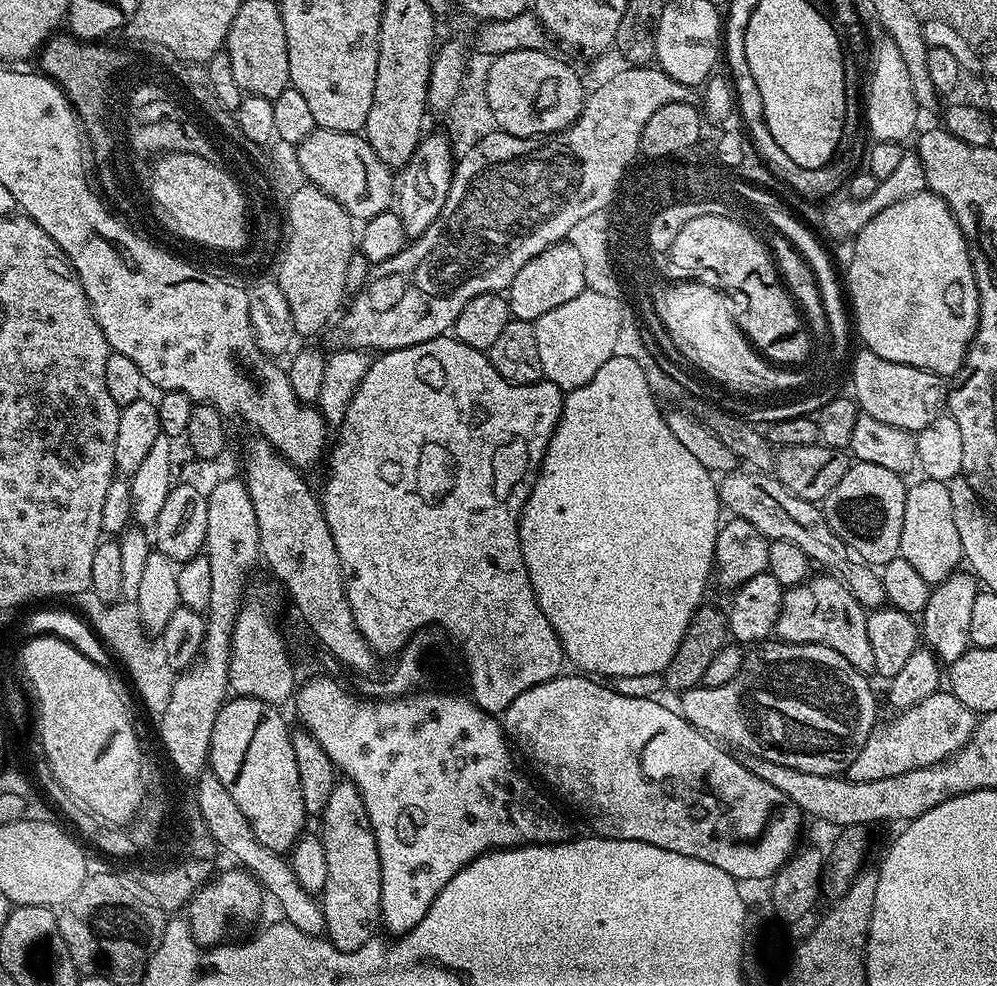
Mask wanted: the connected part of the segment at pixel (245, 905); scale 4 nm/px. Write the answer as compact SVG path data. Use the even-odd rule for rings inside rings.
M233 866L229 872L213 875L207 884L193 894L186 908L186 919L192 936L200 944L215 946L225 943L228 927L237 920L240 924L252 924L260 920L265 907L266 893L255 876L247 870Z

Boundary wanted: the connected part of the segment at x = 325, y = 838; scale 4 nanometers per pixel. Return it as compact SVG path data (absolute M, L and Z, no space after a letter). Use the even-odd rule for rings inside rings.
M347 778L337 779L334 791L330 794L330 802L326 802L326 810L319 817L318 823L319 838L326 846L326 886L322 893L324 932L328 941L339 952L358 950L358 946L366 946L366 942L370 942L370 938L377 935L382 924L382 866L378 858L378 842L374 838L374 830L366 814L366 802L362 802L358 786L354 786Z

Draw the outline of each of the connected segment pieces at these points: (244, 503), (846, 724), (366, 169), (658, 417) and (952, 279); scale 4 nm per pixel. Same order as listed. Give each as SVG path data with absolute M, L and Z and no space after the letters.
M240 478L239 480L220 480L213 486L212 492L207 493L207 500L207 527L203 551L210 562L211 589L210 606L204 622L204 641L196 661L175 677L170 703L167 705L165 714L158 721L160 740L164 743L164 752L168 755L169 762L190 782L195 781L209 767L208 751L210 738L214 734L214 722L218 718L220 707L230 696L228 659L232 656L232 631L236 625L236 615L240 612L242 597L245 595L244 583L247 582L252 567L261 559L259 528L247 483Z
M765 642L755 645L745 655L737 676L732 678L730 682L726 682L725 685L710 686L709 688L699 686L683 692L679 697L680 704L678 703L680 715L685 720L689 720L697 732L703 732L704 735L713 737L725 745L733 744L733 746L728 746L740 752L749 752L758 758L766 758L766 762L778 762L778 766L790 766L794 770L802 770L810 774L822 774L823 776L834 776L843 773L850 766L850 762L854 762L854 758L858 758L866 738L878 724L878 720L876 720L876 696L872 693L871 686L868 685L869 677L865 673L859 672L854 666L850 666L850 662L846 662L846 658L842 658L842 654L838 654L838 650L830 650L821 644L772 643Z
M316 127L295 149L303 179L336 199L353 221L369 220L393 207L393 169L380 161L363 135Z
M612 355L599 367L588 384L578 386L565 395L564 409L556 433L550 438L535 477L532 492L520 511L520 549L536 601L540 604L542 614L546 614L550 626L554 626L564 647L565 657L571 663L573 660L580 667L577 669L581 673L595 674L600 678L663 673L674 652L678 650L691 624L692 616L704 600L702 598L708 588L708 575L713 575L716 536L722 525L722 505L713 473L708 472L707 468L674 438L674 433L665 420L665 413L656 405L656 396L648 385L648 376L634 357Z
M922 191L910 198L902 198L902 202L894 202L894 206L886 206L882 214L878 214L854 238L852 244L852 259L847 261L848 284L846 280L846 292L850 297L850 308L854 313L854 328L860 331L864 339L863 347L867 351L878 354L878 358L886 358L886 362L902 362L906 366L921 368L927 372L934 372L941 378L955 377L960 367L964 365L964 359L968 357L968 348L976 333L976 327L980 321L980 295L972 269L972 255L968 253L968 240L962 234L950 206L938 194L930 191Z

